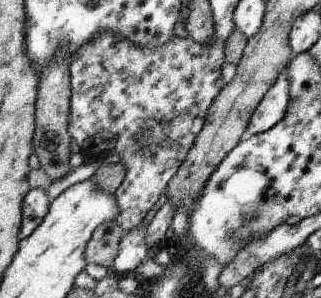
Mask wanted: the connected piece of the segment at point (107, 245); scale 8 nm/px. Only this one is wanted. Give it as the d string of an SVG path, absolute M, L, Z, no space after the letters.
M116 220L98 225L90 237L89 245L86 245L86 265L100 265L111 272L123 234L124 231Z

